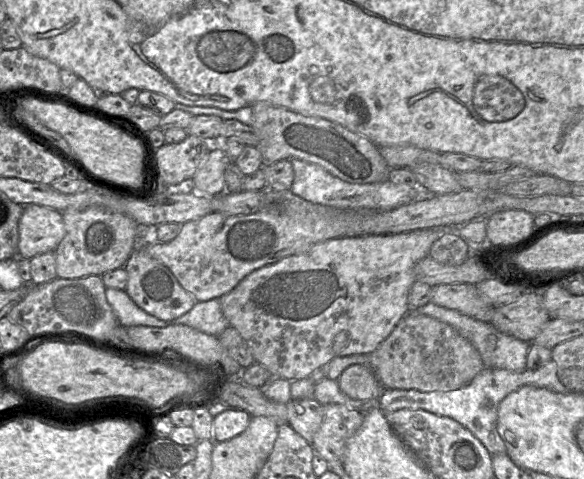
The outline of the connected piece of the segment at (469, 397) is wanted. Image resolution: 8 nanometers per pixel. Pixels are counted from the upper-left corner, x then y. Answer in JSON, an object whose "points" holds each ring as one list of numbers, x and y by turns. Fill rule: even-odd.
{"points":[[550,360,536,370,525,369,522,372,484,367,470,383,453,391,383,389,378,399,378,408,384,414,408,409,425,410,435,415,449,417,467,428,491,455,507,454,506,446,497,430,498,406,508,394,525,385,542,387,557,393,568,392,557,376,556,363]]}

